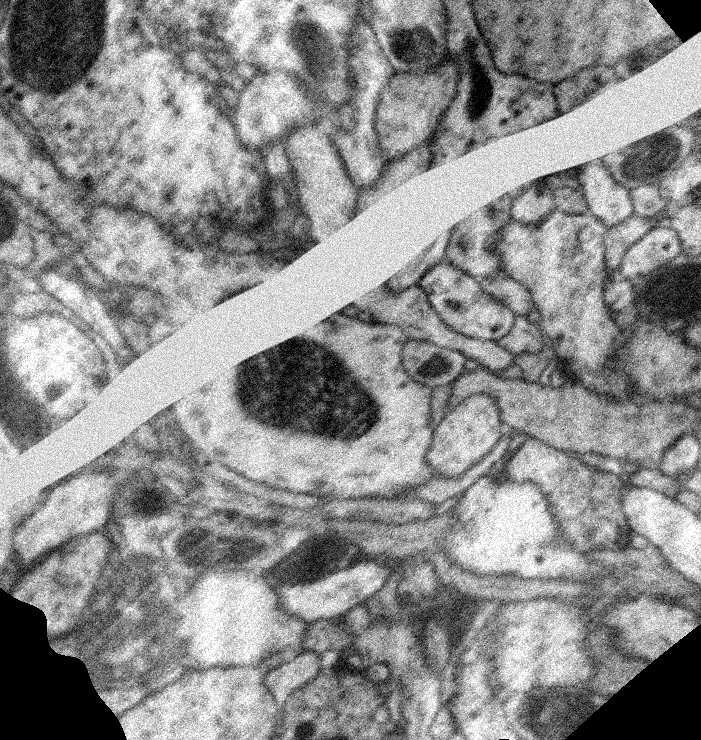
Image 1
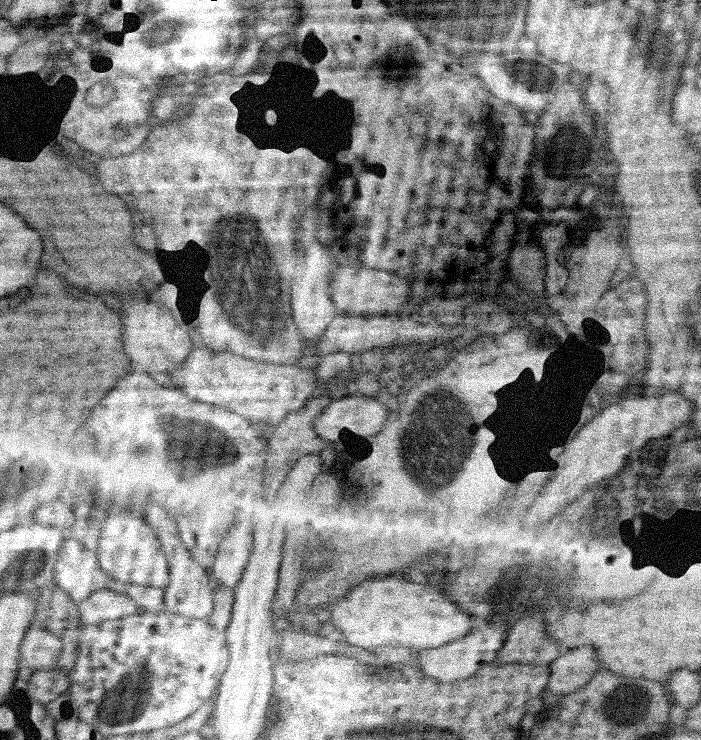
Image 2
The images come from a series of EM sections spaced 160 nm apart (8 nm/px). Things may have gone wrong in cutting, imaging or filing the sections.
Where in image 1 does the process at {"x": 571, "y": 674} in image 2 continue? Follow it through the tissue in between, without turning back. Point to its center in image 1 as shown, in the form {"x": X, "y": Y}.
{"x": 281, "y": 681}

